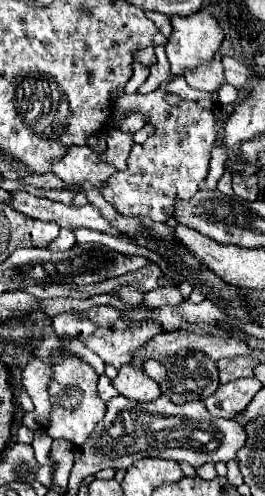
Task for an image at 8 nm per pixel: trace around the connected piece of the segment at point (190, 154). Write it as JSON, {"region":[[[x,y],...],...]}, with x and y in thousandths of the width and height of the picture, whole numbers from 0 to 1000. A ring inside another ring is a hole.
{"region":[[[577,181],[555,194],[457,190],[449,202],[434,202],[434,218],[457,226],[494,218],[547,230],[585,254],[585,270],[540,290],[502,290],[479,319],[479,343],[434,347],[404,371],[381,375],[381,391],[472,435],[532,431],[592,448],[630,448],[645,440],[645,419],[660,419],[660,403],[713,403],[781,359],[789,306],[819,274],[811,230],[766,222],[743,206],[683,206],[675,218],[645,218],[623,206],[615,181]]]}

